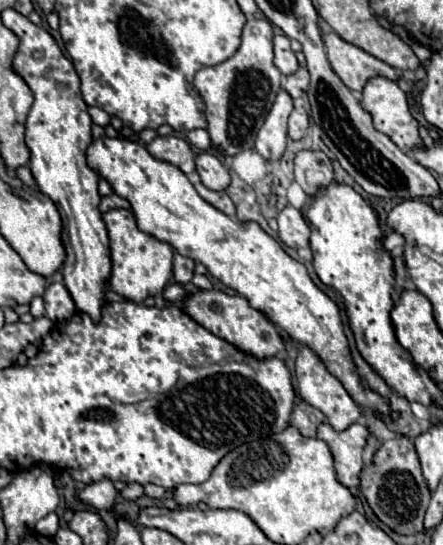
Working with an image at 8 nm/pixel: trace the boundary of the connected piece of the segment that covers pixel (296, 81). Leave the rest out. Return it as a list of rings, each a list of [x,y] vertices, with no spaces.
[[[299,67],[295,75],[289,75],[289,77],[283,79],[283,89],[285,89],[293,99],[299,99],[299,97],[305,93],[307,85],[309,85],[309,73],[307,73],[307,69],[303,69],[303,67]]]

